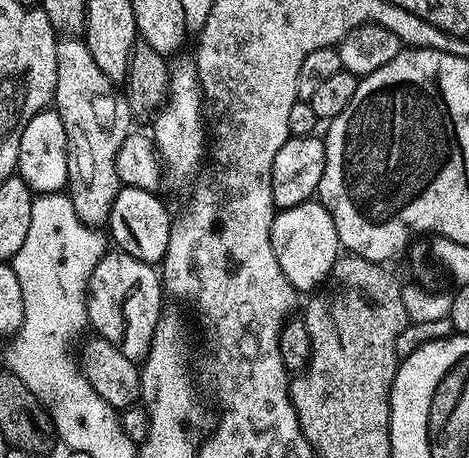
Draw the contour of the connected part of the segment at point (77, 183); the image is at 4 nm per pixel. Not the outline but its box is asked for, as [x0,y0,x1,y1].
[53,38,133,229]

